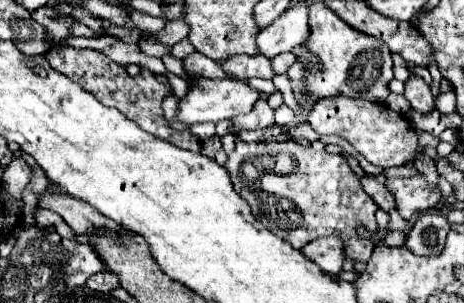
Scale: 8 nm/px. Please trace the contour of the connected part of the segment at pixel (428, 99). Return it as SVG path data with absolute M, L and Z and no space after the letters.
M409 77L409 81L405 83L405 97L411 103L411 109L421 115L429 115L435 109L435 97L421 77Z

